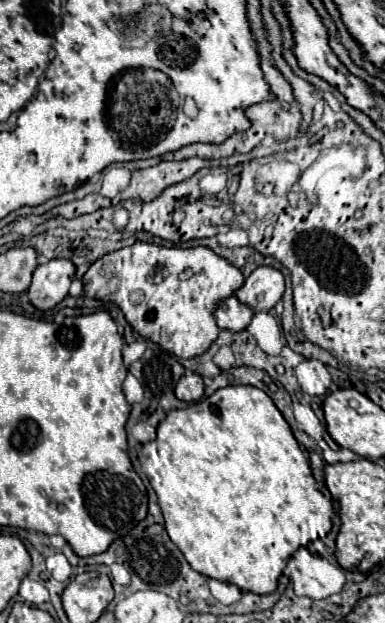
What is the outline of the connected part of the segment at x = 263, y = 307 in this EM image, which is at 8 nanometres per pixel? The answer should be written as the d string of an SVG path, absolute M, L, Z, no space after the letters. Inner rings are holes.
M268 265L256 267L244 281L240 289L236 289L236 297L240 303L248 305L256 311L270 311L284 295L284 275Z

